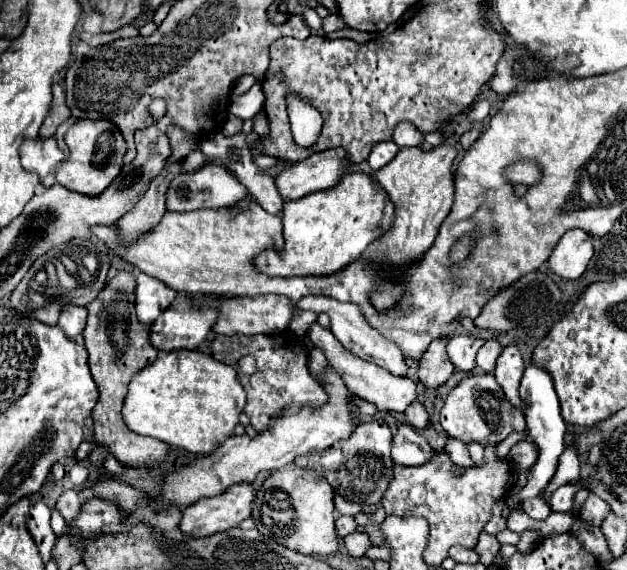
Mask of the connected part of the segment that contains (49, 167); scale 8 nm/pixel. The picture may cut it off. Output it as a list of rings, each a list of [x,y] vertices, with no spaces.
[[[53,137],[49,139],[25,139],[19,147],[21,165],[27,171],[37,173],[39,177],[49,175],[57,163],[63,161],[63,151],[59,149],[57,141]]]

